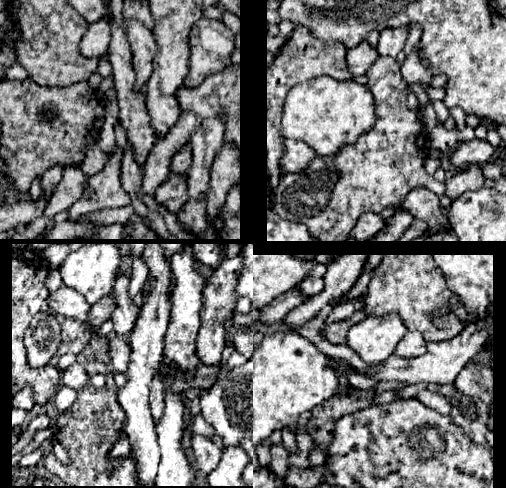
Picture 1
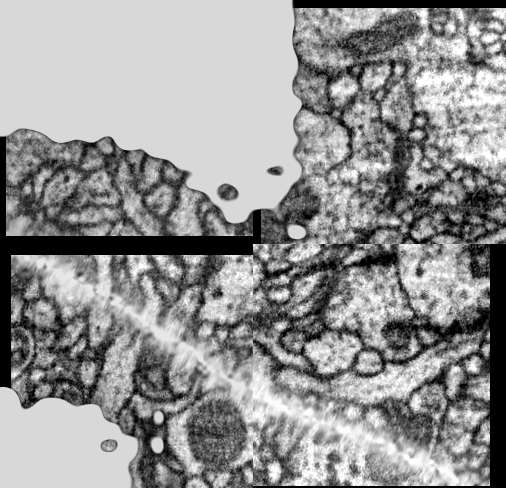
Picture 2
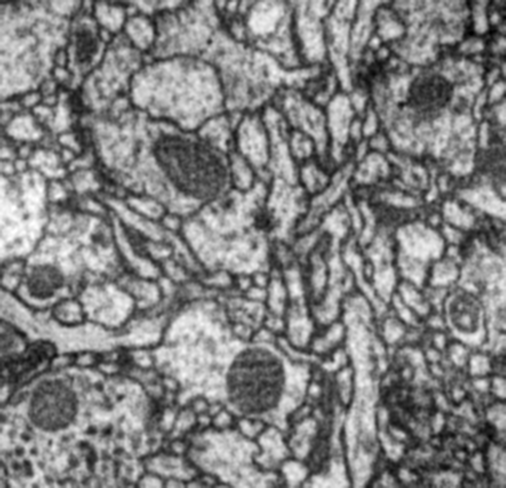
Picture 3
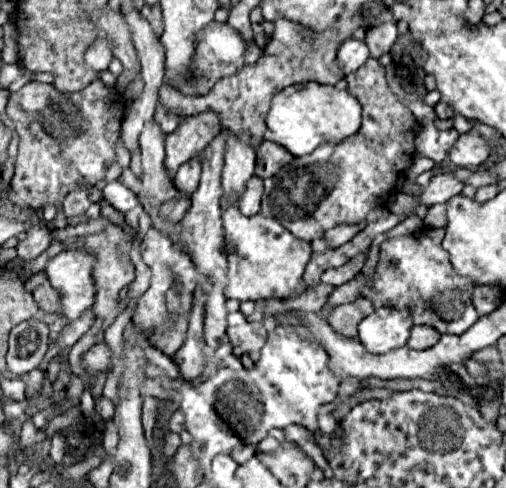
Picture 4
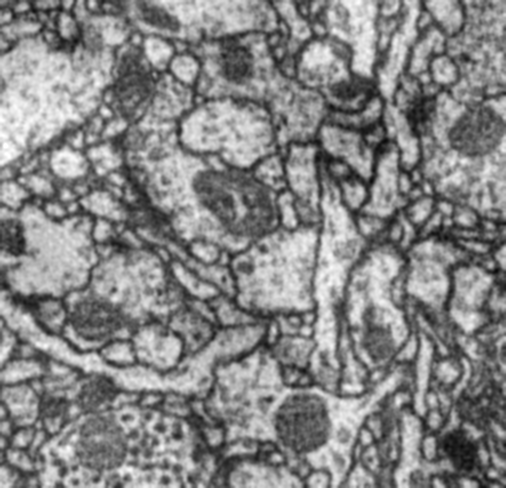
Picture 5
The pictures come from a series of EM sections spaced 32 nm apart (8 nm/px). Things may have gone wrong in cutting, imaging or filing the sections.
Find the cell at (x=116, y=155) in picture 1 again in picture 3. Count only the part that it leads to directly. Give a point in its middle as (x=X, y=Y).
(x=374, y=168)

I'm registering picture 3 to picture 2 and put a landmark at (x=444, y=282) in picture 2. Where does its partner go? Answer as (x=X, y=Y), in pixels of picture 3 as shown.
(x=0, y=225)

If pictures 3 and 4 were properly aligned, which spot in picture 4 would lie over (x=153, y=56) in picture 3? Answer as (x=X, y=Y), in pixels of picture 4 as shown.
(x=337, y=81)

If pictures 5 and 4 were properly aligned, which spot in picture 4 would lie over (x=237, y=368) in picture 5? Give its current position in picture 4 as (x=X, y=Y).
(x=304, y=354)

